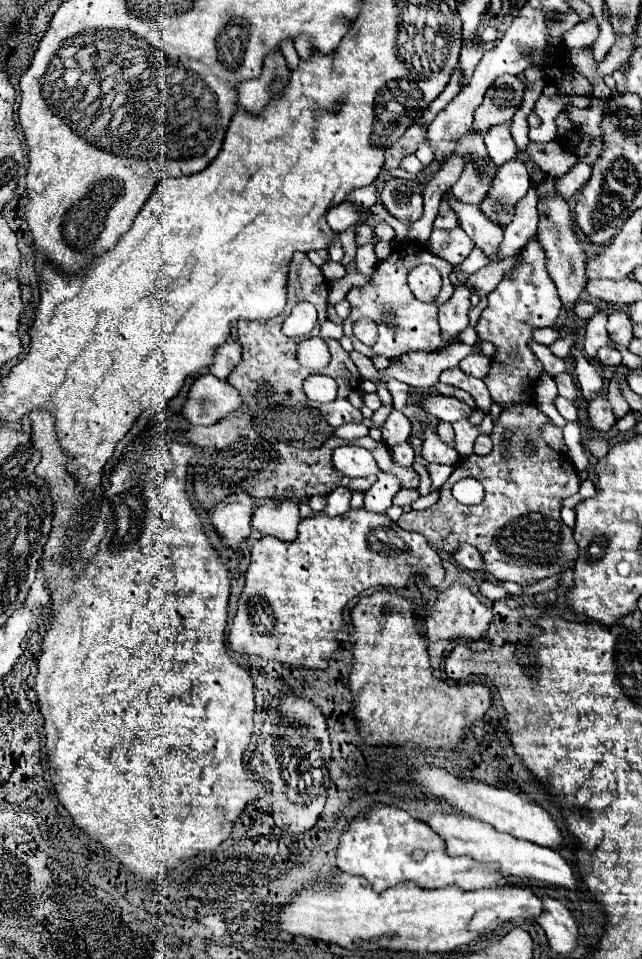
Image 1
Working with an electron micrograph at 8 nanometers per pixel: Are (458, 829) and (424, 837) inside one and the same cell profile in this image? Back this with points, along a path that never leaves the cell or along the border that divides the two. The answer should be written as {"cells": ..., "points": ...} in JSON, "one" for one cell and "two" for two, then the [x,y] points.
{"cells":"two","points":[[427,823],[438,836],[442,837],[448,856],[467,856],[478,864],[495,865],[497,866],[497,871],[502,876],[511,880]]}

